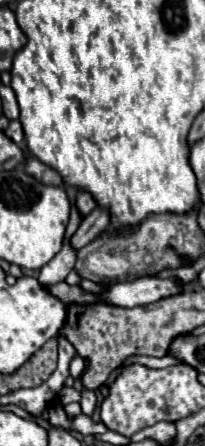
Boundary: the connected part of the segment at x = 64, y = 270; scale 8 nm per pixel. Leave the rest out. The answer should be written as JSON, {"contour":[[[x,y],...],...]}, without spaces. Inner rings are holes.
{"contour":[[[66,242],[66,244],[62,246],[62,250],[60,250],[44,268],[40,268],[38,282],[40,282],[44,288],[62,282],[62,280],[68,276],[68,272],[74,268],[74,262],[76,262],[76,250]]]}

